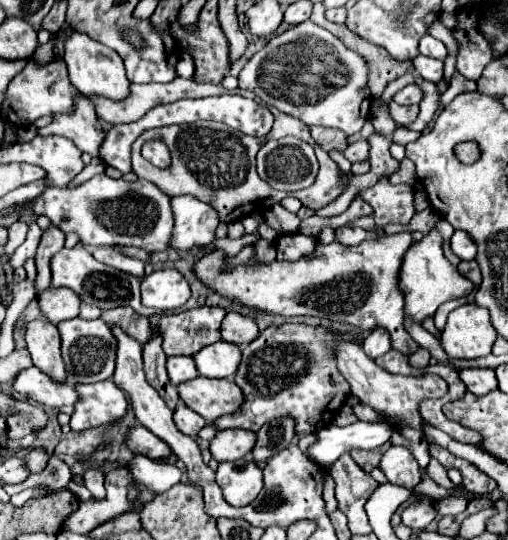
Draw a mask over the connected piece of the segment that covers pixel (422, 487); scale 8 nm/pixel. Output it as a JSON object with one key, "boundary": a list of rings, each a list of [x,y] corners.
{"boundary":[[[421,469],[421,481],[414,488],[415,493],[424,493],[435,500],[440,500],[450,496],[450,493],[445,488],[438,486],[426,473],[425,469]]]}

